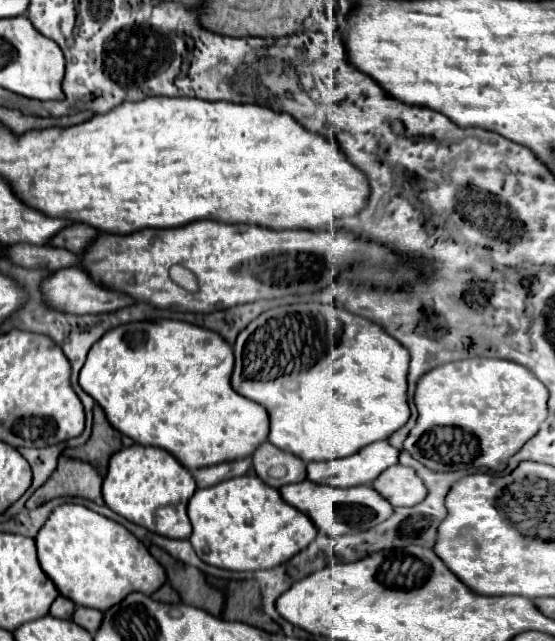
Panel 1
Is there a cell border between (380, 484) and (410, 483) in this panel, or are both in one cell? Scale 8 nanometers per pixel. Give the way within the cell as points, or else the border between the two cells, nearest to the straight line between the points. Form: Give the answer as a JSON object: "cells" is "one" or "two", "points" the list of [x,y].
{"cells":"one","points":[[400,482]]}

